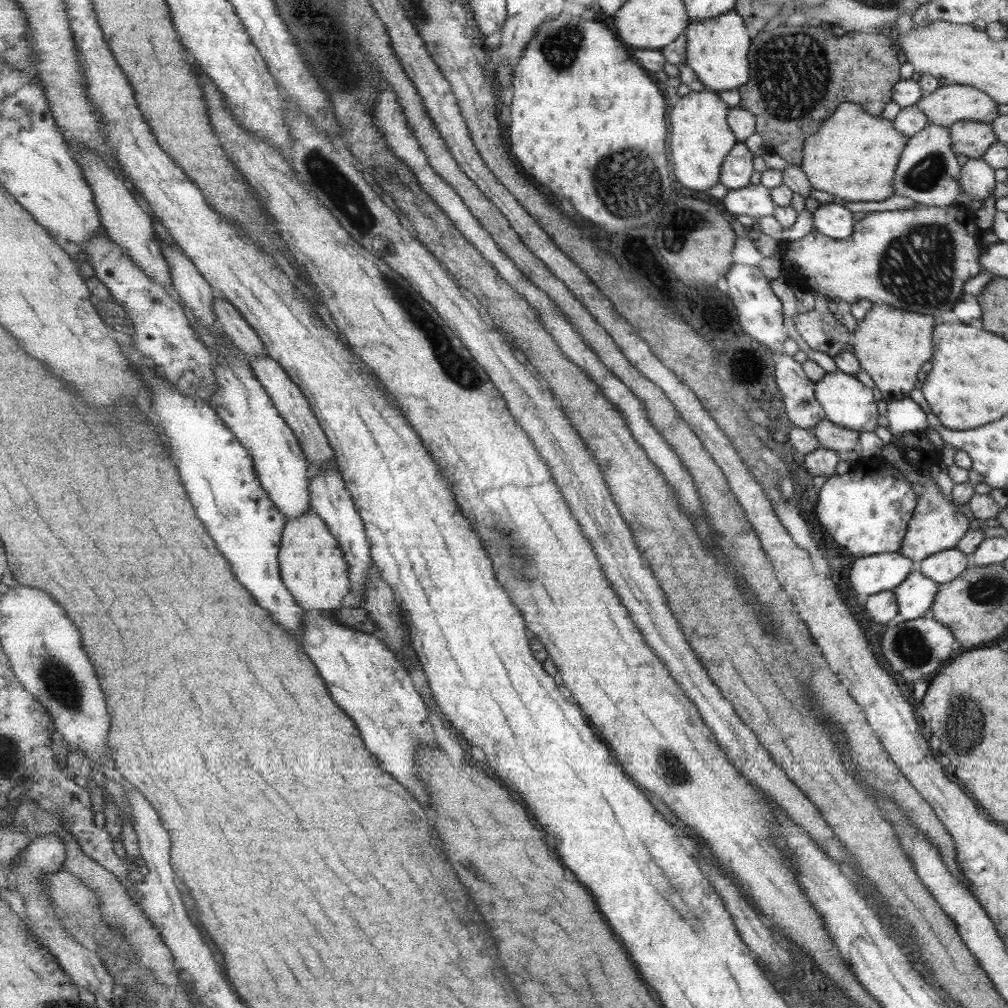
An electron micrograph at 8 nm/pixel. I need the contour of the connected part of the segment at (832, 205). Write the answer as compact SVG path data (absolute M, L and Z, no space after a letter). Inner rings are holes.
M839 201L819 204L812 212L812 228L834 240L845 240L853 234L851 213Z

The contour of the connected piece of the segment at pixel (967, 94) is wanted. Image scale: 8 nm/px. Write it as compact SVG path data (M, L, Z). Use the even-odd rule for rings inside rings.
M961 84L939 86L914 106L925 115L927 124L945 128L957 121L991 124L999 116L997 104L987 93Z

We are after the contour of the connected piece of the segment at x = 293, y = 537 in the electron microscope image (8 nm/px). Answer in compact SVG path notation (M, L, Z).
M313 510L286 524L280 550L280 571L284 584L305 611L337 612L353 586L349 581L348 561L337 537Z

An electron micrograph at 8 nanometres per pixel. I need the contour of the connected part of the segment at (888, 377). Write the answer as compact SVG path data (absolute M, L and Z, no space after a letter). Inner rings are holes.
M875 303L865 313L861 321L856 322L852 332L850 351L858 360L859 368L863 368L879 389L883 402L907 398L909 392L915 388L915 374L921 364L931 356L933 316L921 313L903 312L887 304ZM905 372L907 380L905 382Z

